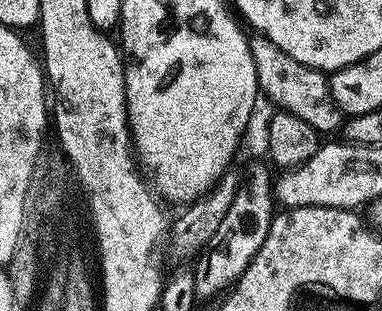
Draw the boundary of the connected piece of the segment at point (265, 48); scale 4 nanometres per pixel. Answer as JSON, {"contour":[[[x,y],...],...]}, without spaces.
{"contour":[[[257,34],[249,37],[252,66],[256,66],[256,82],[258,91],[275,105],[275,109],[296,114],[296,118],[304,118],[308,126],[312,126],[319,134],[334,131],[343,123],[344,114],[338,109],[330,97],[330,82],[327,73],[312,66],[304,66],[304,62],[296,62],[296,58],[288,58],[276,42],[267,36]]]}

